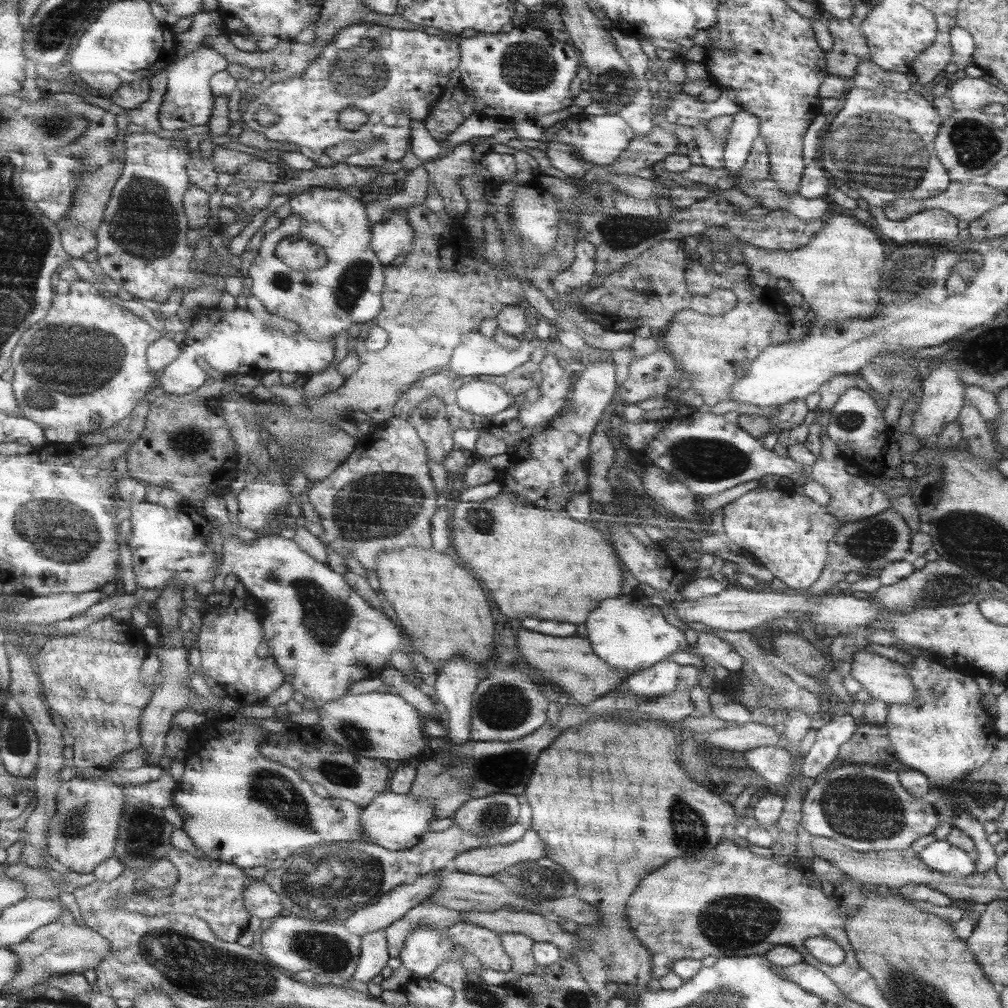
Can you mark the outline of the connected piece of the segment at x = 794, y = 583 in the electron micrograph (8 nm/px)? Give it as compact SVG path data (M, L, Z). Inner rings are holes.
M761 488L745 492L723 508L723 532L747 552L755 564L765 566L773 578L781 580L789 592L803 592L821 574L827 562L827 544L843 526L829 508L815 504L809 496L801 496L793 488Z

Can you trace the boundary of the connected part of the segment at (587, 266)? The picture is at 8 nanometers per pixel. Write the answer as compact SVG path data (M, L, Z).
M587 240L577 244L577 260L573 266L553 278L553 286L557 294L567 294L579 288L585 288L593 278L593 264L591 262L591 248L587 248Z

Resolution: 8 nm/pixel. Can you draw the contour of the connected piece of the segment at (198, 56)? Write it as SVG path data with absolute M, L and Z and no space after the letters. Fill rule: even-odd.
M205 38L199 48L189 52L185 58L175 60L169 66L169 90L165 94L165 104L161 108L161 124L165 134L183 132L189 126L207 126L213 120L213 108L215 108L215 94L211 88L211 78L215 74L225 72L229 66L229 60L221 56L213 44L209 44L209 38Z

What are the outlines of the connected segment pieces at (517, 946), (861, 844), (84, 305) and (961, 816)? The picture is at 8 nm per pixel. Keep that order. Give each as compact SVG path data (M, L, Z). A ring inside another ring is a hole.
M503 934L501 940L505 946L505 952L513 960L513 966L509 972L481 970L481 978L489 986L503 986L505 982L517 982L525 974L531 976L537 968L535 942L527 934Z
M843 764L827 776L821 776L817 782L805 786L805 798L801 806L801 826L811 834L811 838L829 838L837 844L843 844L855 852L885 852L885 850L907 850L919 836L929 834L937 820L937 812L923 802L923 798L909 796L901 790L899 772L883 772L875 766L863 764Z
M73 282L71 294L57 294L49 316L29 328L13 352L15 398L25 418L39 424L53 444L73 444L87 432L109 430L127 420L161 378L149 366L149 346L163 338L161 334L127 308L103 298L91 282Z
M959 812L957 814L957 822L955 822L955 828L969 834L975 842L975 848L977 848L977 860L975 860L975 874L985 874L989 872L991 868L997 866L997 856L993 852L993 846L987 844L985 840L985 832L983 832L983 826L971 818L971 814L967 812Z

